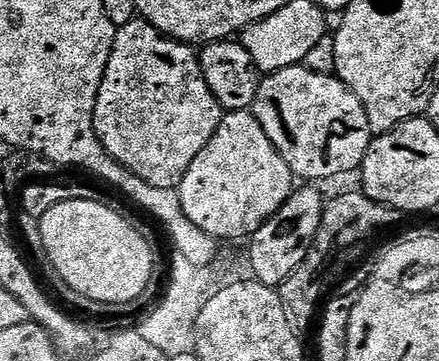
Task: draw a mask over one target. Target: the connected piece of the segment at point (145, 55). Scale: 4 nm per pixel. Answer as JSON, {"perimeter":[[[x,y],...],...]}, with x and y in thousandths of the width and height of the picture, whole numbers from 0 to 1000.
{"perimeter":[[[317,44],[303,50],[296,66],[267,80],[260,133],[251,144],[251,166],[241,177],[241,199],[232,211],[232,233],[223,244],[223,277],[214,299],[214,355],[219,357],[219,374],[251,435],[276,449],[287,468],[305,476],[323,499],[351,510],[351,521],[401,526],[415,510],[415,499],[424,488],[433,454],[442,454],[451,421],[460,421],[460,410],[469,410],[469,399],[478,399],[487,366],[497,366],[497,343],[510,330],[510,321],[513,307],[503,305],[487,255],[478,255],[478,244],[460,211],[460,188],[456,186],[456,163],[449,141],[431,119],[405,116],[399,105],[383,105],[369,86],[351,78],[339,61],[330,61]]]}

